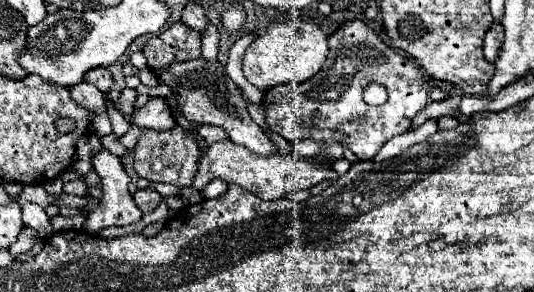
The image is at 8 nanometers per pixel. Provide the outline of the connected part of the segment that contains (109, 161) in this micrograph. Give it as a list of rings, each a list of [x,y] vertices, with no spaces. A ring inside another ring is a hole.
[[[102,149],[100,153],[94,155],[92,159],[92,165],[96,169],[96,173],[102,177],[102,191],[104,191],[104,197],[102,201],[98,203],[98,207],[88,215],[86,223],[82,225],[84,231],[88,233],[98,233],[106,227],[124,227],[124,225],[132,225],[132,223],[138,223],[142,219],[142,211],[138,209],[138,205],[134,203],[132,195],[128,193],[128,183],[130,183],[130,177],[128,173],[124,171],[120,159],[116,155],[112,155],[110,151]]]

